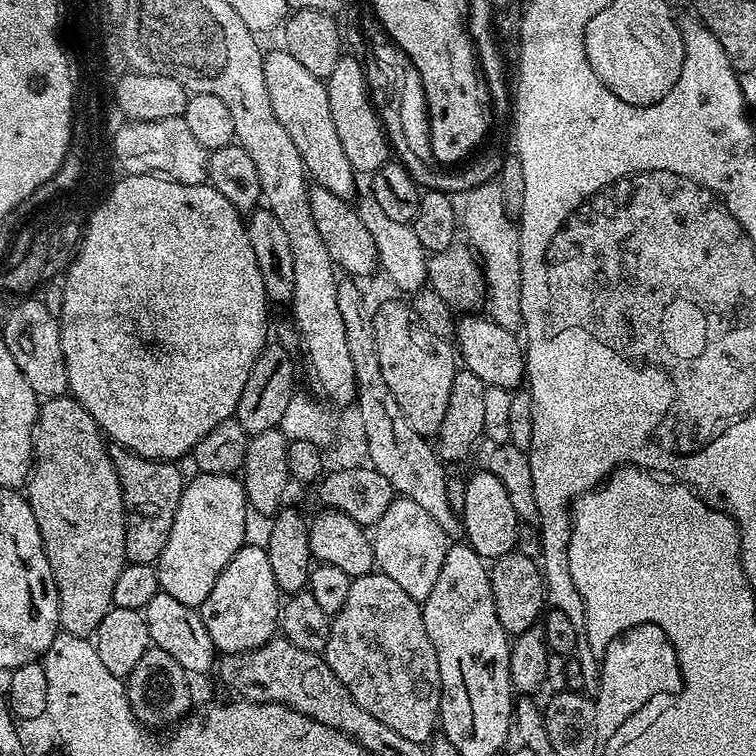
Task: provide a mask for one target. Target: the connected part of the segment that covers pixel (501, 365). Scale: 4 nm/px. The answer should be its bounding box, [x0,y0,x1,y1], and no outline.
[454,314,526,389]

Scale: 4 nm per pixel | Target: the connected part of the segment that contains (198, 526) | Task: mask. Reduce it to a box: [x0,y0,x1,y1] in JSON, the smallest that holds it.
[154,472,250,609]

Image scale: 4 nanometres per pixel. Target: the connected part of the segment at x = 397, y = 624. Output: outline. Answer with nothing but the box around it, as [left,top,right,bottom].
[322,572,441,744]

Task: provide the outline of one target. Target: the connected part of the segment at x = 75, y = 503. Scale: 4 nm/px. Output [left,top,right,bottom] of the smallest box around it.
[26,394,128,637]

